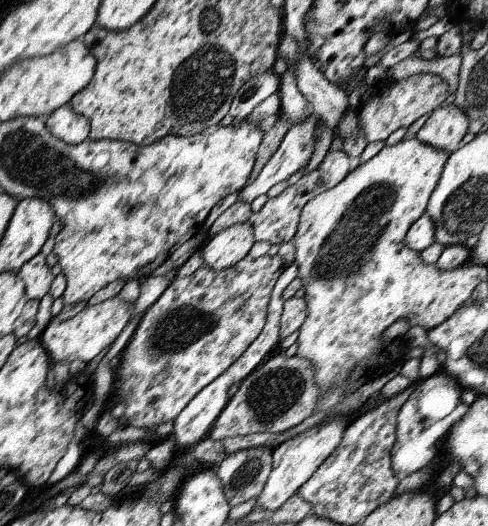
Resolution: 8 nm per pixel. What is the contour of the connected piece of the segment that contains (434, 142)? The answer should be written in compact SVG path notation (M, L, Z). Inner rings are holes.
M456 104L440 106L429 114L416 137L425 144L451 154L460 147L460 141L467 133L468 124L469 117L466 112Z

